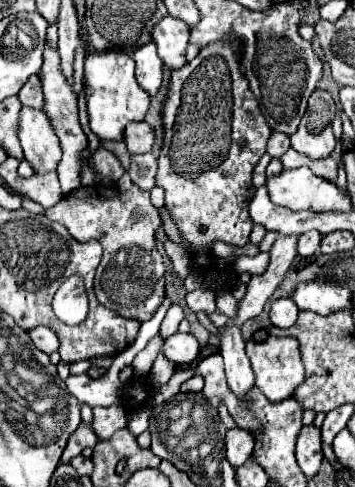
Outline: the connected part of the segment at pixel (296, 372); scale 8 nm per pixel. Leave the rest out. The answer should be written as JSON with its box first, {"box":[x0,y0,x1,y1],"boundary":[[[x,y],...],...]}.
{"box":[247,336,305,402],"boundary":[[[269,336],[265,342],[247,342],[247,356],[251,360],[251,366],[255,370],[255,380],[259,390],[271,400],[271,402],[281,402],[289,398],[299,384],[305,382],[305,368],[301,362],[301,352],[297,338],[273,338]]]}

